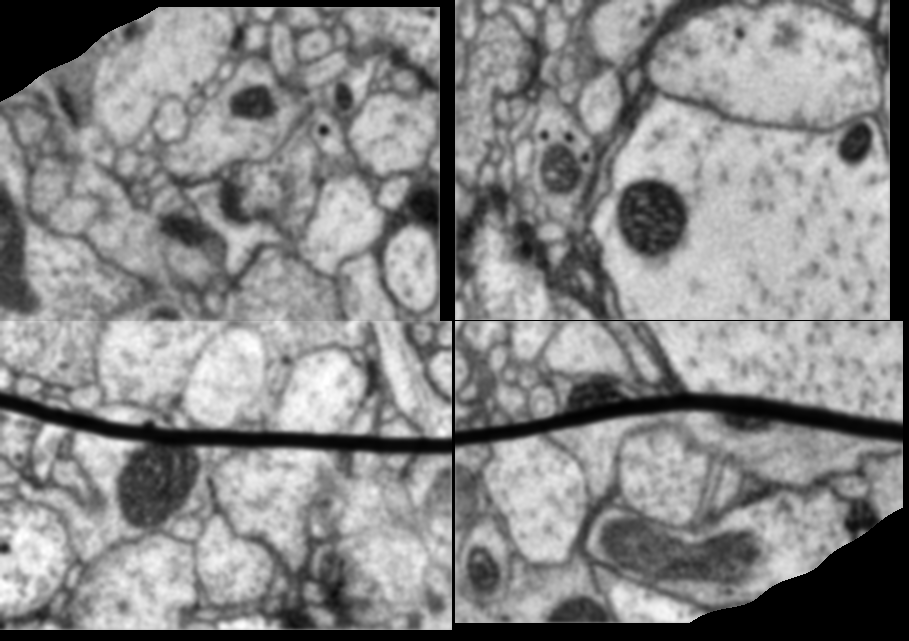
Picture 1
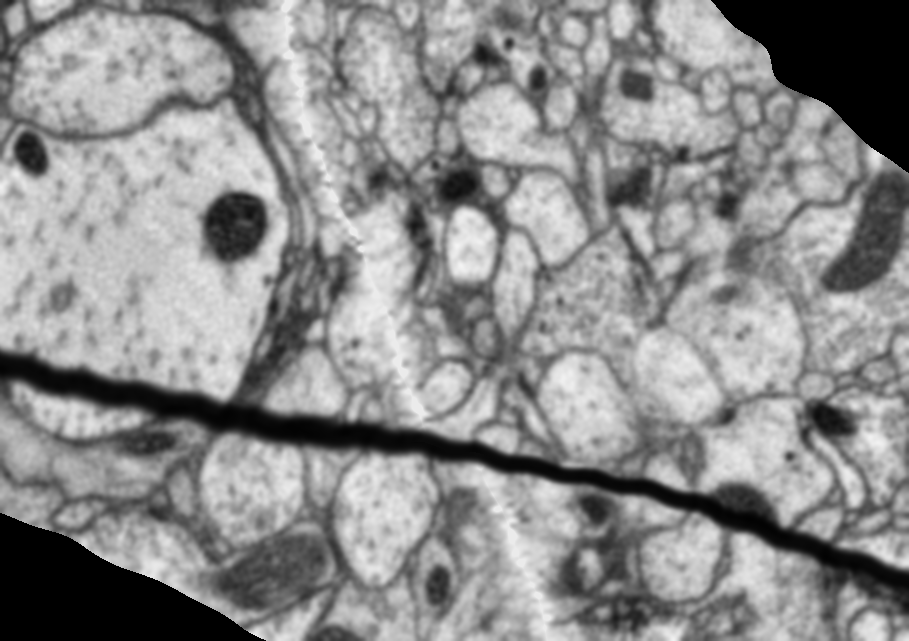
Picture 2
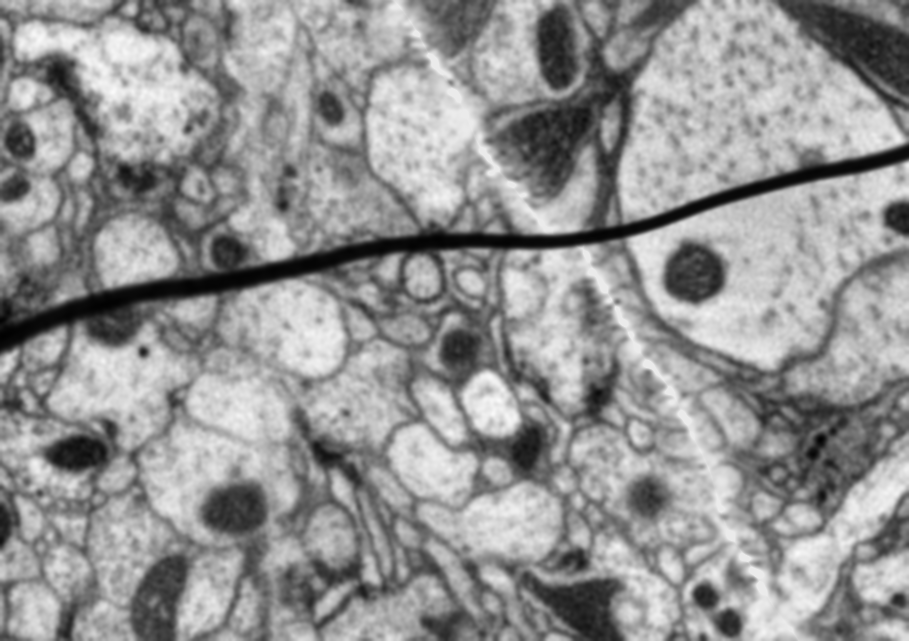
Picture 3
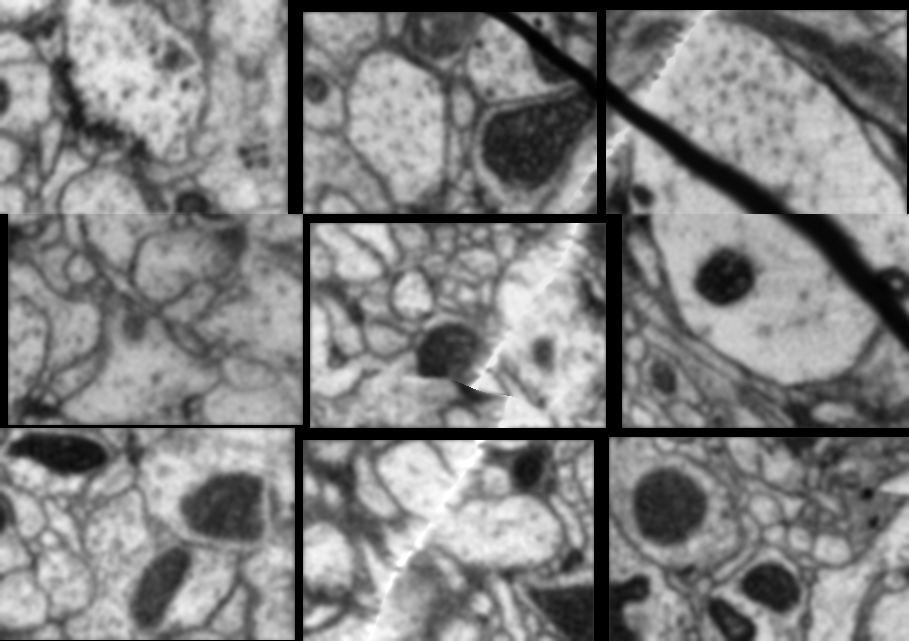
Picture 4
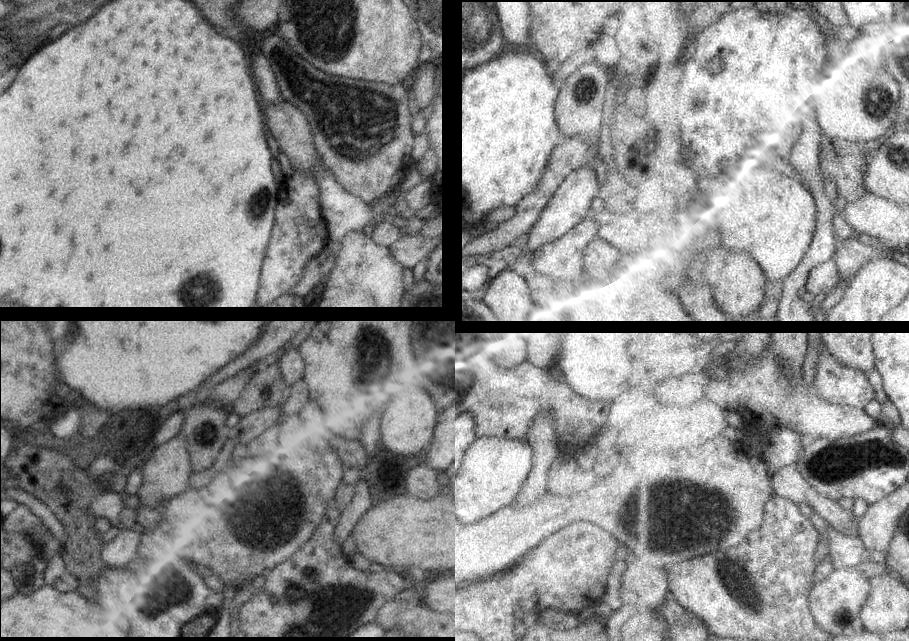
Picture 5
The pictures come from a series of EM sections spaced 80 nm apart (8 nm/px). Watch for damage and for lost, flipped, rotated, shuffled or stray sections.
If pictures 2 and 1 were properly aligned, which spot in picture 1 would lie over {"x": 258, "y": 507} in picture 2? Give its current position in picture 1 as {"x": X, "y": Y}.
{"x": 661, "y": 486}

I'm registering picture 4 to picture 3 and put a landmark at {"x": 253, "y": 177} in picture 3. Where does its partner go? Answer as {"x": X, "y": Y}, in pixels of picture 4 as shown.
{"x": 225, "y": 136}

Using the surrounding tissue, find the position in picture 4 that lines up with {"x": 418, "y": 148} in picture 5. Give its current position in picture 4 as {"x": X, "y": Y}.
{"x": 466, "y": 168}

